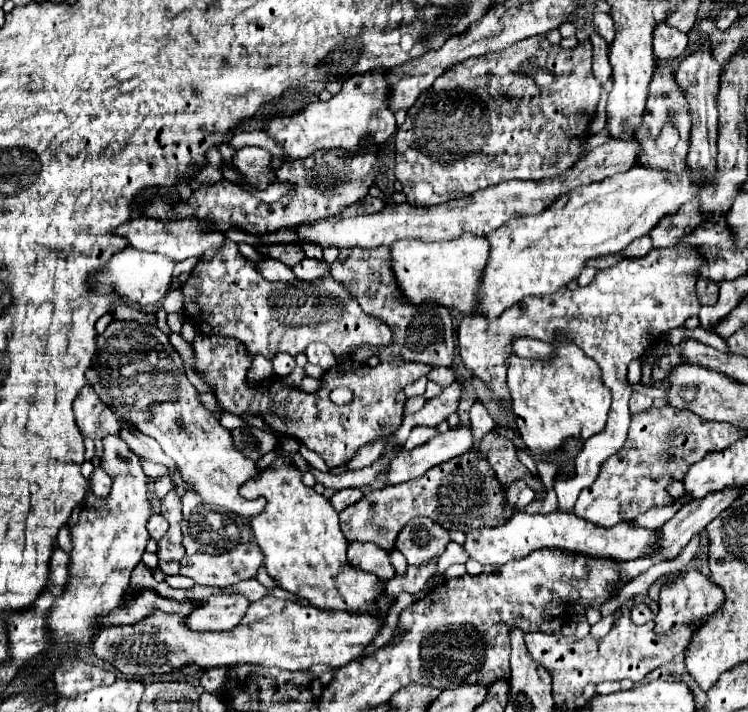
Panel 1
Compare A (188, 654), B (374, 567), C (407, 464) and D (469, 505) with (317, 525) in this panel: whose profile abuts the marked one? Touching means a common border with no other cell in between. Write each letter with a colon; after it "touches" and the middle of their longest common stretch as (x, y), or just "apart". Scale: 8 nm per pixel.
A: touches (344, 610)
B: touches (357, 567)
C: apart
D: touches (341, 529)

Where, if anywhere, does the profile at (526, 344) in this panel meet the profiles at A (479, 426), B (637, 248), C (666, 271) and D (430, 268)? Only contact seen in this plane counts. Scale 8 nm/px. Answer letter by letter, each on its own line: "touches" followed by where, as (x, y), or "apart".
A: apart
B: apart
C: touches (531, 338)
D: apart

